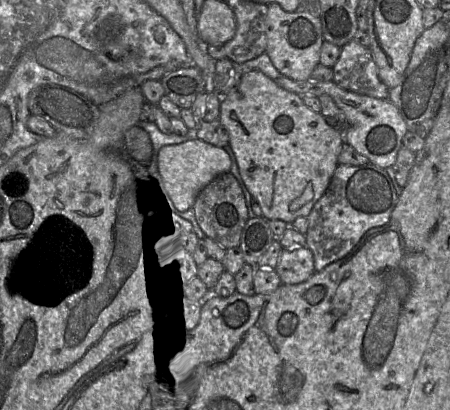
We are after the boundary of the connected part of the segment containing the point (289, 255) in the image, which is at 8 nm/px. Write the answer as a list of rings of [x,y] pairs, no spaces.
[[[307,246],[283,249],[275,268],[282,284],[299,284],[315,272],[312,252]]]

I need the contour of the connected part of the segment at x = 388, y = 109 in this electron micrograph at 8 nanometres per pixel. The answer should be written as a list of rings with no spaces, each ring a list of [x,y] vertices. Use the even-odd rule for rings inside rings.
[[[281,75],[275,79],[275,82],[281,88],[298,95],[316,97],[323,94],[329,95],[345,115],[344,142],[379,167],[385,169],[393,166],[398,152],[403,146],[402,139],[408,132],[408,128],[398,109],[391,101],[347,91],[337,86],[333,81],[312,79],[297,81]]]

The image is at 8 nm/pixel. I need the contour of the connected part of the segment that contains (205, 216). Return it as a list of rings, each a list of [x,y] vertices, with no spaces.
[[[232,173],[220,174],[206,185],[198,194],[192,210],[207,238],[214,240],[224,249],[239,246],[242,230],[249,215],[242,189]]]

